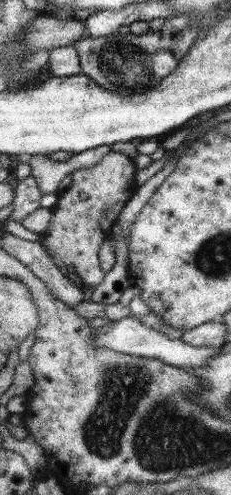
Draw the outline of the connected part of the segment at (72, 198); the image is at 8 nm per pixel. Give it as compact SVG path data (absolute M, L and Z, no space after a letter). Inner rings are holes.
M110 151L100 163L90 169L80 168L72 173L71 184L58 195L56 203L50 208L51 219L45 232L39 237L39 242L51 260L62 266L78 267L80 279L84 282L87 292L98 287L105 279L105 270L101 268L100 251L112 235L114 224L126 202L137 190L136 164L134 159ZM92 253L94 253L94 271L92 271Z

